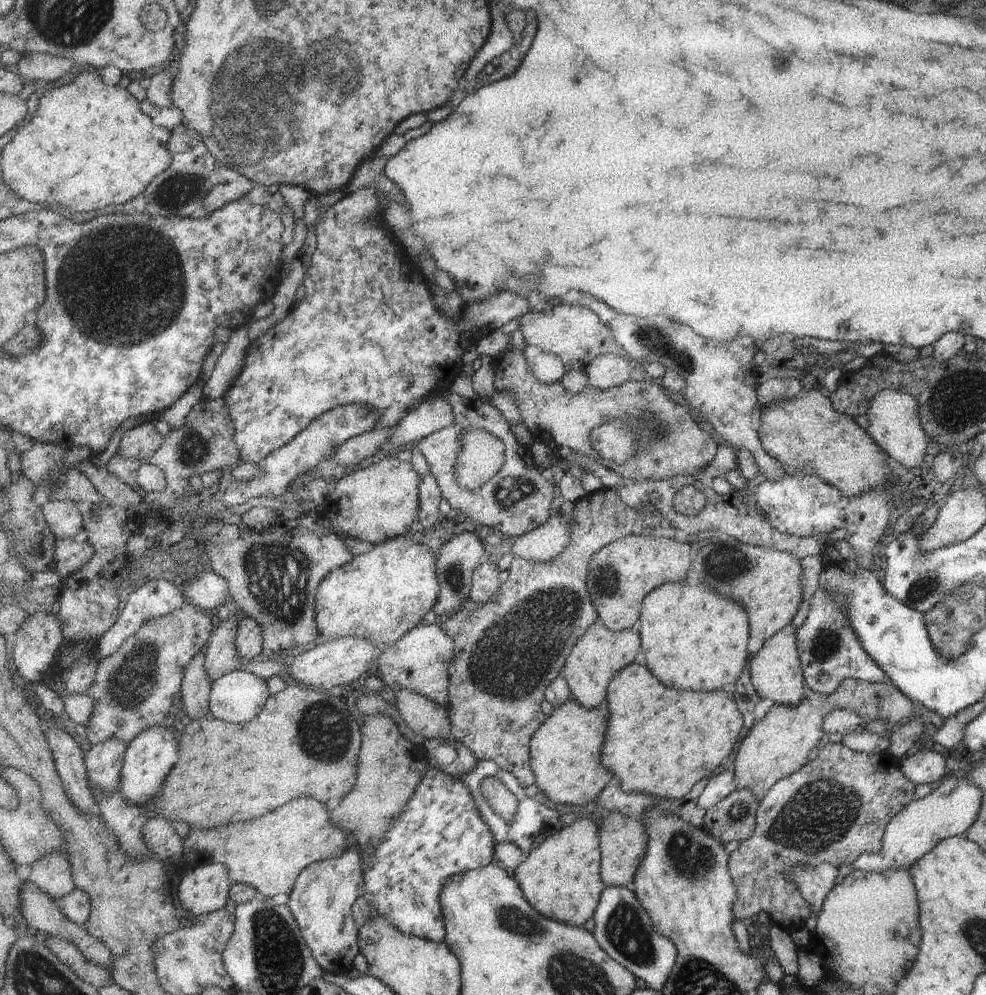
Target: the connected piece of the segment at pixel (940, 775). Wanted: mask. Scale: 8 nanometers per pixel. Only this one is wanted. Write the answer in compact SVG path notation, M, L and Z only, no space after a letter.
M920 750L898 761L900 772L915 786L927 784L935 787L946 775L946 761L934 750Z

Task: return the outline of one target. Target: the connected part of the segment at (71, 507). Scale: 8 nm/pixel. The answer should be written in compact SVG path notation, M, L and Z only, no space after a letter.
M50 500L42 507L59 539L76 538L85 528L86 510L75 502Z

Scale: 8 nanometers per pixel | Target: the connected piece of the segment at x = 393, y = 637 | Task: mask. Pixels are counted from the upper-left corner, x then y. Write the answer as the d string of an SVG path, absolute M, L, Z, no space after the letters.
M404 535L398 538L392 538L388 542L383 542L382 544L375 545L374 549L363 555L358 555L355 557L353 562L342 566L330 573L330 576L324 580L321 584L321 588L317 598L316 604L316 622L318 622L318 630L320 630L321 640L338 640L341 638L364 638L364 640L372 640L376 646L380 648L385 648L390 645L395 645L397 642L400 642L409 632L412 632L414 628L418 628L424 620L424 616L428 612L435 610L435 606L440 600L442 594L443 585L438 576L438 553L434 553L430 546L426 544L426 540L423 542L416 542L414 538L411 538L410 535Z

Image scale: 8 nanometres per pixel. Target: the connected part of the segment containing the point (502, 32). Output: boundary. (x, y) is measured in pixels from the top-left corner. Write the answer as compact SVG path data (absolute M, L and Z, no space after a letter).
M493 3L491 4L491 8L493 9L493 34L490 35L489 42L486 43L486 46L472 63L468 74L466 74L466 80L468 78L476 80L492 60L496 60L498 56L504 56L504 54L510 52L515 46L513 32L510 30L508 22L506 22L504 12Z

